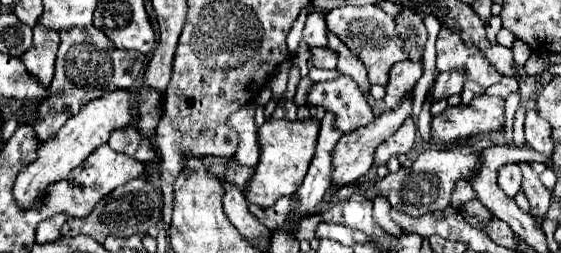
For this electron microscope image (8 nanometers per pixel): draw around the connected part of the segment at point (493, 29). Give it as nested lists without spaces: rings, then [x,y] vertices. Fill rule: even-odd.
[[[492,16],[492,18],[486,22],[486,34],[488,34],[490,44],[496,44],[496,34],[498,34],[498,30],[500,30],[500,28],[502,28],[500,16]]]

